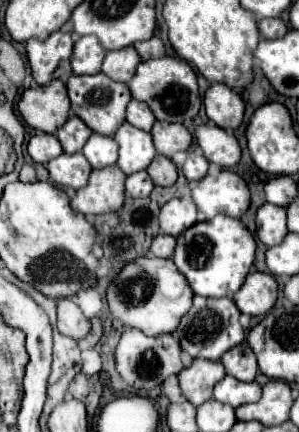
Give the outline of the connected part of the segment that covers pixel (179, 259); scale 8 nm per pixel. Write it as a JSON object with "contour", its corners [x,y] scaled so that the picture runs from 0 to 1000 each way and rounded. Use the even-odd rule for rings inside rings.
{"contour":[[[729,498],[622,530],[595,549],[575,604],[595,627],[629,646],[642,674],[676,688],[776,688],[816,655],[856,586],[856,558],[803,507]]]}

